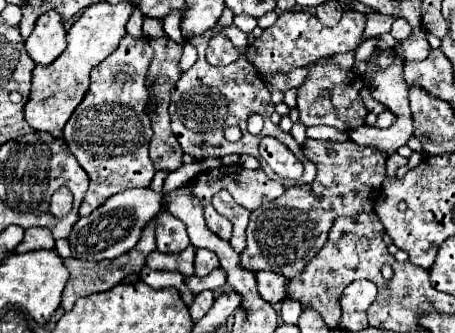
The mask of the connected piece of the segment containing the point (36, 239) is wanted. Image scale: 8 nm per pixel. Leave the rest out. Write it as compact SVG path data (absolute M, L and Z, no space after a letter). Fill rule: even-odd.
M28 228L24 232L24 240L16 246L16 252L32 252L32 250L52 250L54 238L48 228Z

